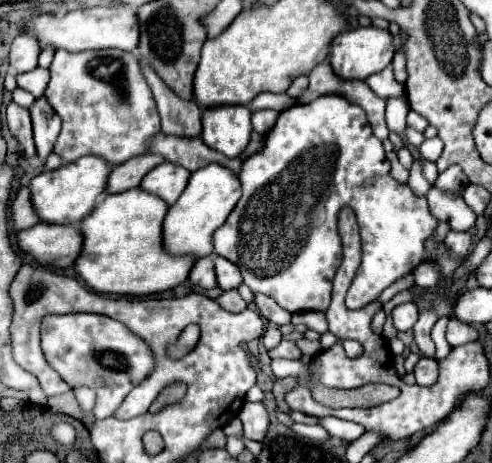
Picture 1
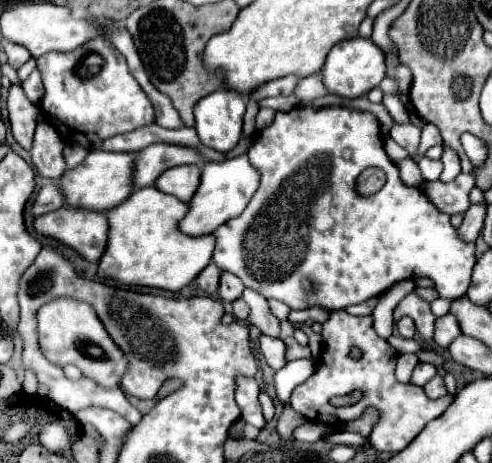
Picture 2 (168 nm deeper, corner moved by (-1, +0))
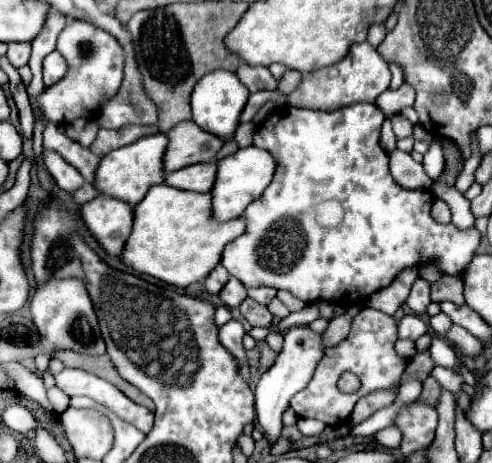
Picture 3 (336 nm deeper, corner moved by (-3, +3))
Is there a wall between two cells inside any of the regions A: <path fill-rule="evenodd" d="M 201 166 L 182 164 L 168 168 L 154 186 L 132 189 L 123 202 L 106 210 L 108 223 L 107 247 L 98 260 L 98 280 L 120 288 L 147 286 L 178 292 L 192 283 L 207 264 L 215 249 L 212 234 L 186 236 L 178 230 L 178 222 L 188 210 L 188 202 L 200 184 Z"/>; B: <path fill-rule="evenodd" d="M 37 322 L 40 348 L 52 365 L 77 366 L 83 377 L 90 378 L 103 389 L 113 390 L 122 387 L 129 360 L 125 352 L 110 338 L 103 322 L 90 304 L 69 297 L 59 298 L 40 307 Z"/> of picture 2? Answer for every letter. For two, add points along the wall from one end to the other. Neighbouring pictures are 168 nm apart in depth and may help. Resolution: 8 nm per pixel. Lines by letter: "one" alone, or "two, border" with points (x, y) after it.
A: two, border (154, 186), (171, 195), (187, 203)
B: one

